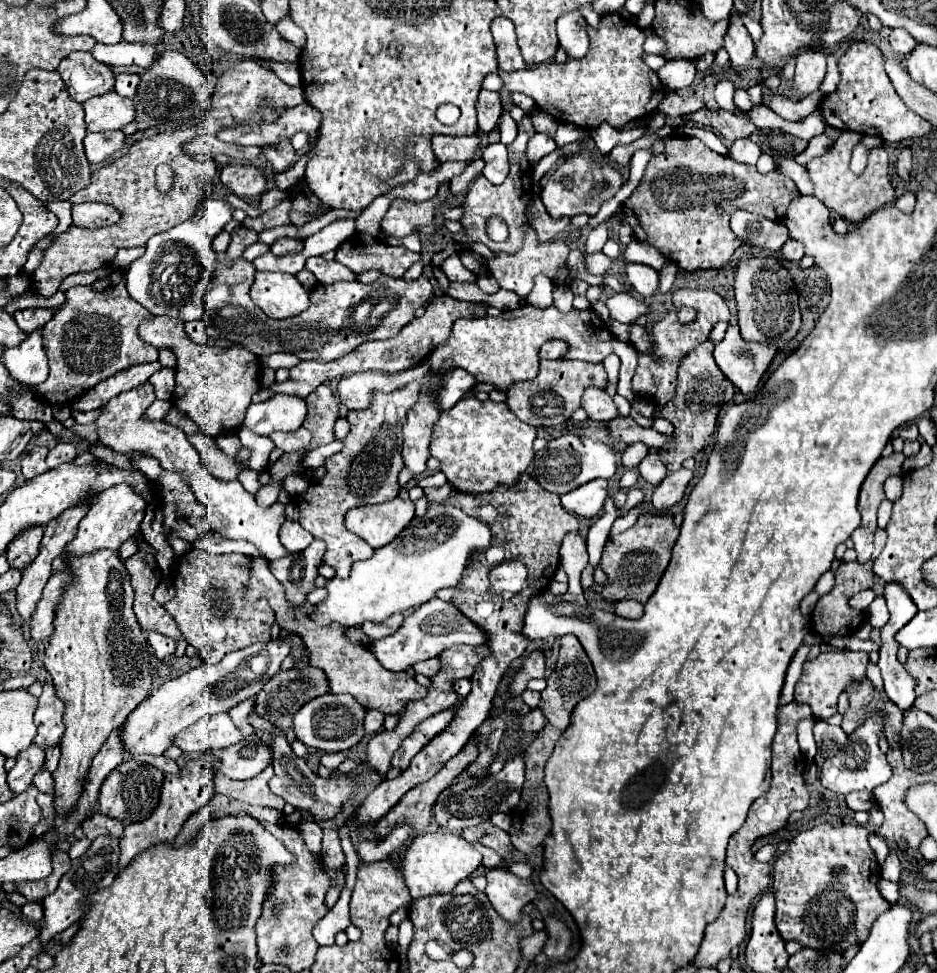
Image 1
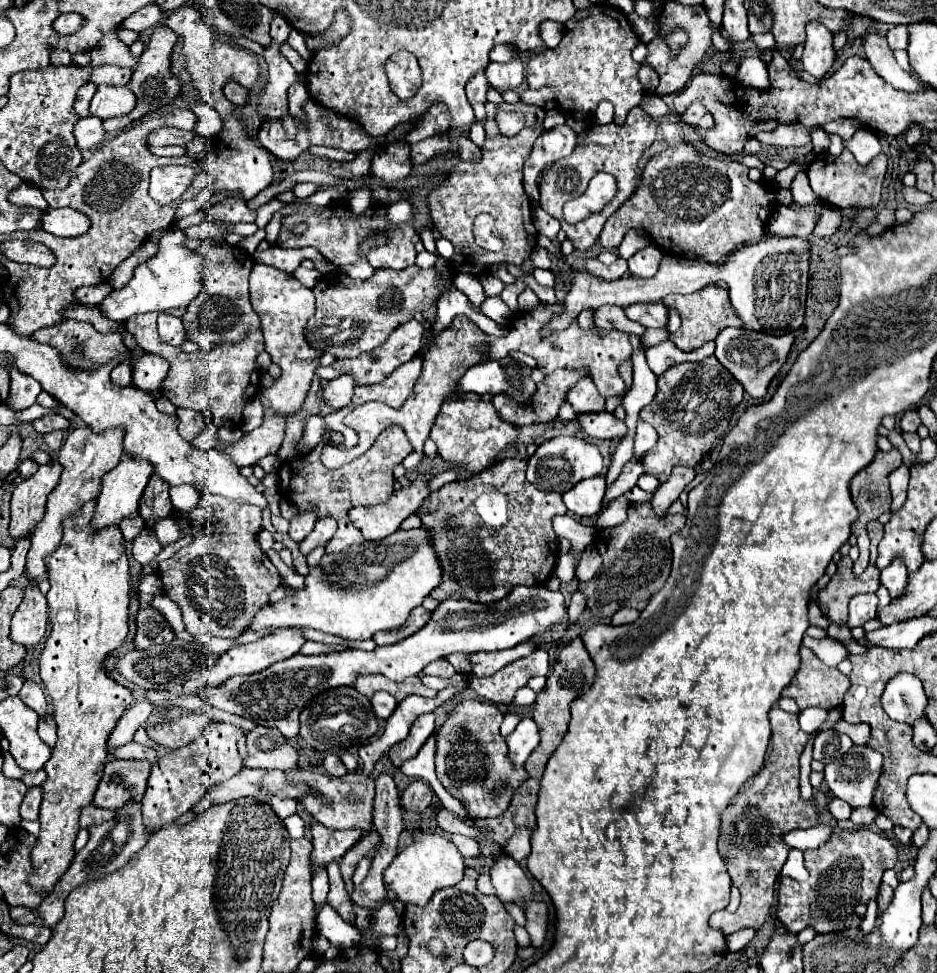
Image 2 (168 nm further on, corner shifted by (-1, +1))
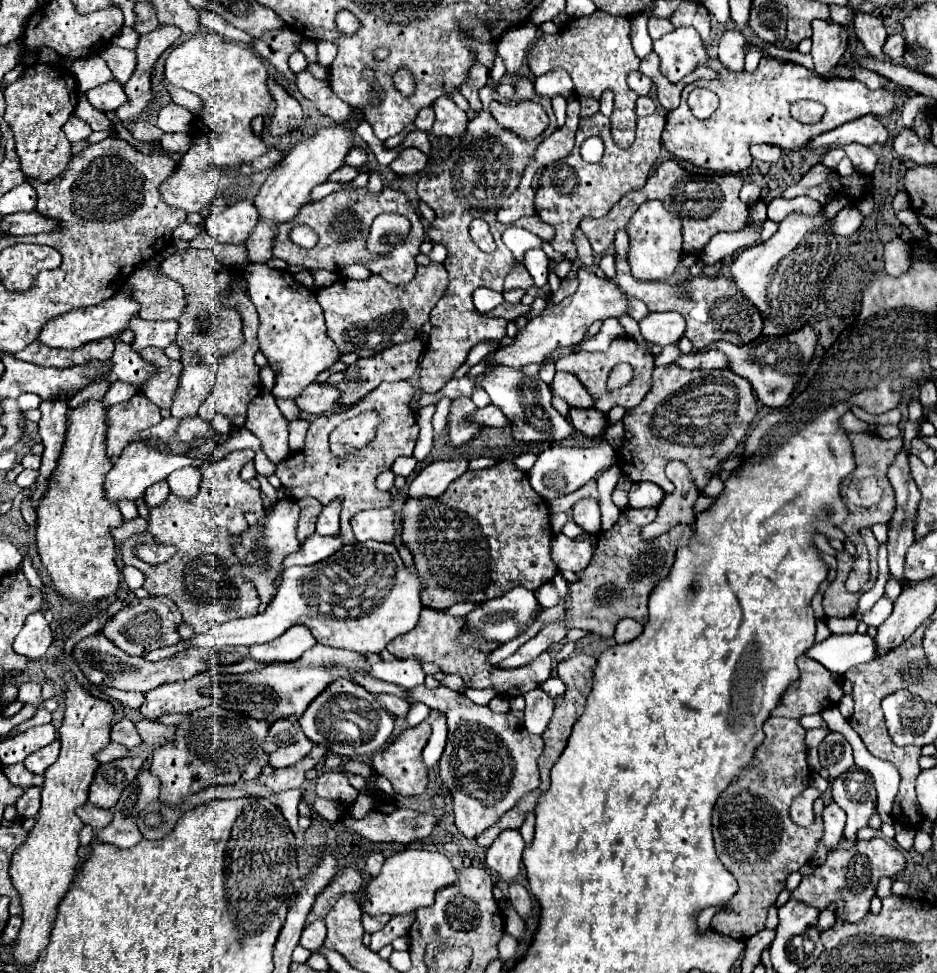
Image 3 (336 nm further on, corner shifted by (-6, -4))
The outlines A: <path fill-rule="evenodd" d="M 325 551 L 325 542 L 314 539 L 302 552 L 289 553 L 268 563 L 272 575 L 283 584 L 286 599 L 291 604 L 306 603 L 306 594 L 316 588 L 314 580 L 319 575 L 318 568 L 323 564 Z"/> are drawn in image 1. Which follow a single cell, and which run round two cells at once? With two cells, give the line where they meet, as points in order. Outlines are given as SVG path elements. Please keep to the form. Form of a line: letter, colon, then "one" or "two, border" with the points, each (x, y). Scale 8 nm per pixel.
A: one

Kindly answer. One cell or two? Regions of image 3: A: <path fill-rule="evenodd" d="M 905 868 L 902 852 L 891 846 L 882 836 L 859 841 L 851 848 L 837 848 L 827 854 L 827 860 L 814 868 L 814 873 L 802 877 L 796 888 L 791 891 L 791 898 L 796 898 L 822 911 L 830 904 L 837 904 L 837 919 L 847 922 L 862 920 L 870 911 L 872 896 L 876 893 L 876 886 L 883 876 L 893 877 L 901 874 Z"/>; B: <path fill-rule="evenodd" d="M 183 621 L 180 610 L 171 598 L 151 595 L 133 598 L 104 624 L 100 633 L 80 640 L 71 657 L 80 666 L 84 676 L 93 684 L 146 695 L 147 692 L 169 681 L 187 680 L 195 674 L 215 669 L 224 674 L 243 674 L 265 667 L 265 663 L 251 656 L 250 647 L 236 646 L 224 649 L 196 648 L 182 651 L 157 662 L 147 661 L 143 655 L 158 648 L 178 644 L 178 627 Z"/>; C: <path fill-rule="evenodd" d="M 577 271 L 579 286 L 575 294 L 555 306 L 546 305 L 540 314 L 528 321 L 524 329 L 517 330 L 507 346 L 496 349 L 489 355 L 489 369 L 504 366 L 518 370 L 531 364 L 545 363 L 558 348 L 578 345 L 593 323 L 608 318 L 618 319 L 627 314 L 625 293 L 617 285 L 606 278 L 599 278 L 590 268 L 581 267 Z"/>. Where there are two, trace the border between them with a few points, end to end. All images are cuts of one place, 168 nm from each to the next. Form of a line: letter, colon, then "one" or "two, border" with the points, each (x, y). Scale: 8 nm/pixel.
A: one
B: two, border (100, 633), (103, 633), (125, 653), (142, 657)
C: one

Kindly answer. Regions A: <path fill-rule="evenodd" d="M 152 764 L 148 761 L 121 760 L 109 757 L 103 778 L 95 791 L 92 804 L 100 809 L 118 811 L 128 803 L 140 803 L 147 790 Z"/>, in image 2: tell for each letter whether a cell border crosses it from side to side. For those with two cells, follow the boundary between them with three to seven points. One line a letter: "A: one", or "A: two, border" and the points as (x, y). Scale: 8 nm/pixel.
A: one

